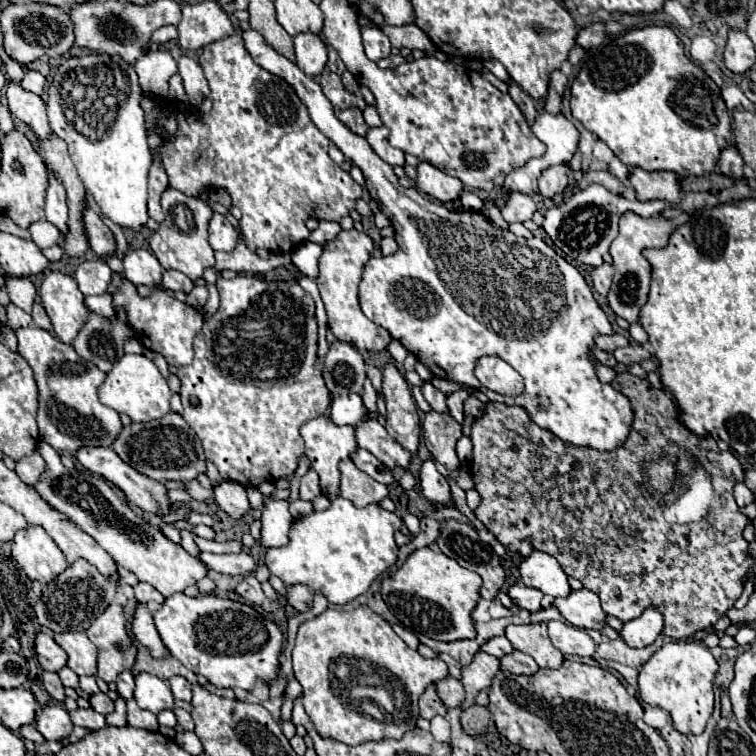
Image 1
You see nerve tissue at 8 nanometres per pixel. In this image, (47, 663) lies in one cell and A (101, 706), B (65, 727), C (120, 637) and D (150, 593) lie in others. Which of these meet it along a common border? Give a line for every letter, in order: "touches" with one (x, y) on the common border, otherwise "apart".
A: apart
B: apart
C: apart
D: apart

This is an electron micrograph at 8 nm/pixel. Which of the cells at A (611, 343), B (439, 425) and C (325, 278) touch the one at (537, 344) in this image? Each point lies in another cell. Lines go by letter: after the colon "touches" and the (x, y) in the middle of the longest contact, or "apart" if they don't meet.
A: touches (602, 334)
B: apart
C: touches (360, 306)

